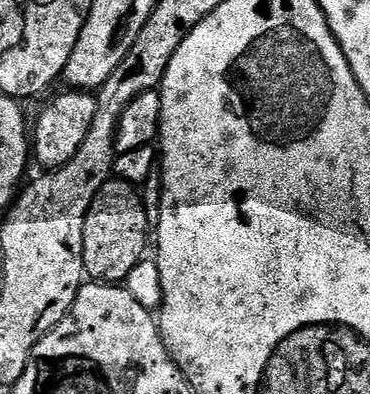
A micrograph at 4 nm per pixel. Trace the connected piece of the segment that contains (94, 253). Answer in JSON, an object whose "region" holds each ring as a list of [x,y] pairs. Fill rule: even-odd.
{"region":[[[111,178],[104,186],[100,186],[100,194],[92,202],[88,214],[84,218],[84,266],[86,276],[91,281],[104,284],[118,284],[126,282],[126,279],[134,272],[134,267],[142,260],[146,252],[146,243],[152,240],[152,225],[148,222],[146,207],[142,201],[142,193],[136,187],[133,188],[126,180]]]}

